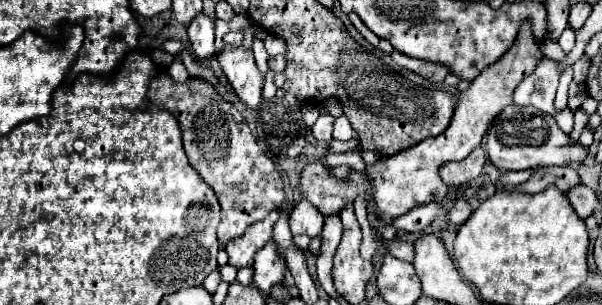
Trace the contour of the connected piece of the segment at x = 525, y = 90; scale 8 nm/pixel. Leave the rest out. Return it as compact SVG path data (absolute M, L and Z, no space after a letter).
M542 56L542 66L538 66L528 78L524 78L514 90L514 104L534 106L542 112L554 114L554 96L558 88L558 62Z

